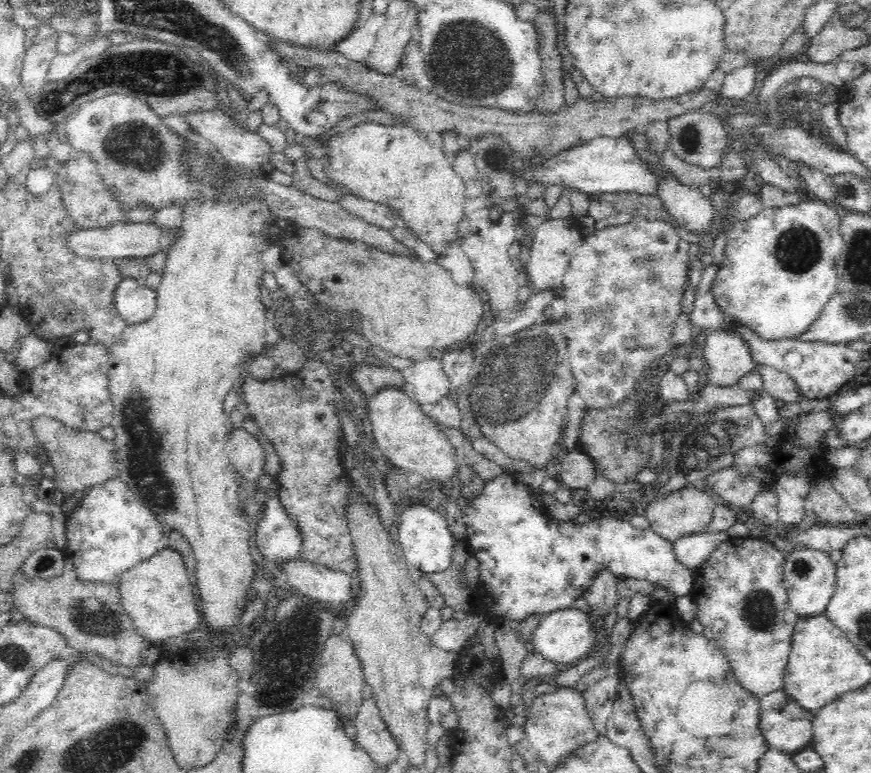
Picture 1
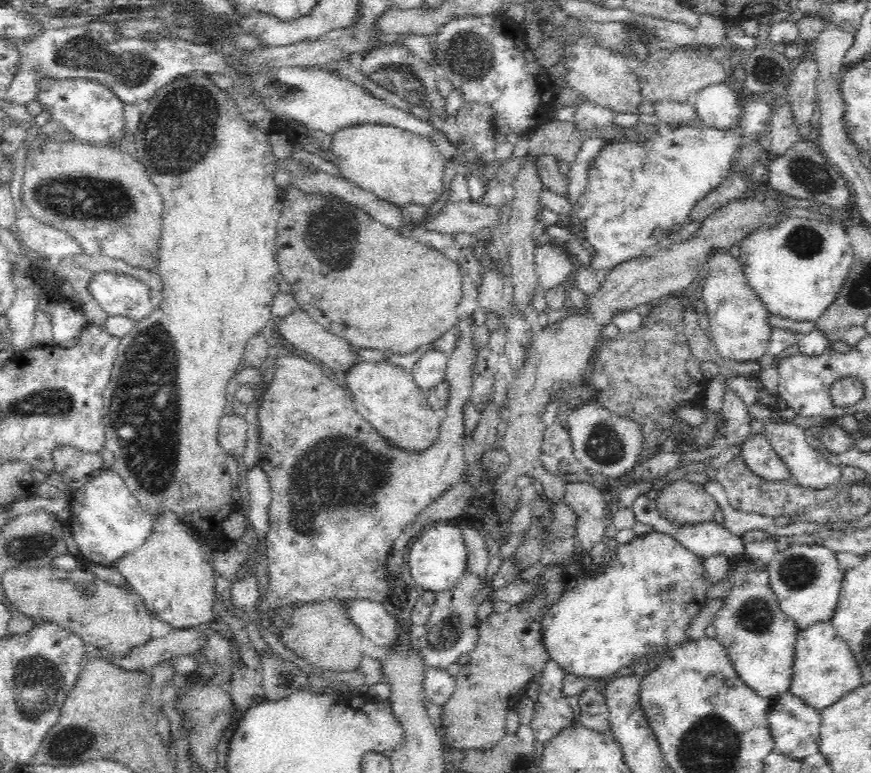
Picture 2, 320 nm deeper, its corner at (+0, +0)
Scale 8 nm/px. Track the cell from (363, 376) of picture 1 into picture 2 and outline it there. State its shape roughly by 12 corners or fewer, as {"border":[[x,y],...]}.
{"border":[[296,309],[272,327],[292,348],[336,372],[360,362],[358,347]]}

